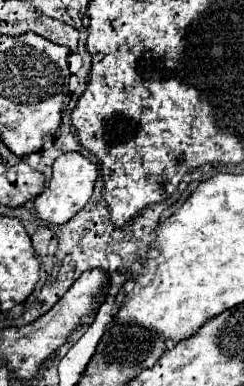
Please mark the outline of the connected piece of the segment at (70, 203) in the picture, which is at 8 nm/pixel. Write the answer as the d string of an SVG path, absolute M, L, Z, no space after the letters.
M70 151L60 155L54 165L52 165L52 181L48 185L48 189L44 189L36 199L34 199L34 209L36 215L42 221L48 221L52 225L62 225L66 221L70 221L90 199L94 183L98 177L98 165L92 163L88 157L84 157L78 151Z

